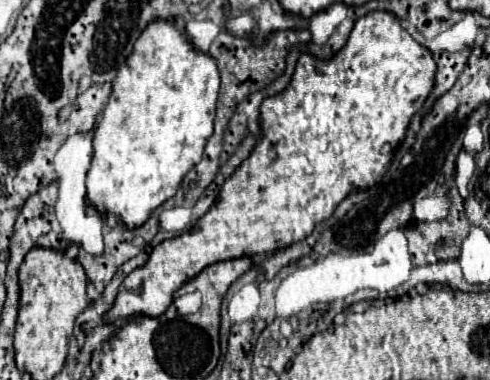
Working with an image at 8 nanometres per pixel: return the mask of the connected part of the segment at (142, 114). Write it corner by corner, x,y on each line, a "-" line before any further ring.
153,19
133,45
127,63
117,71
113,93
95,127
95,153
87,173
87,201
105,215
117,215
117,219
131,229
145,223
151,211
173,197
181,179
201,161
205,143
213,133
217,93
217,61
209,53
195,49
187,33
171,19

